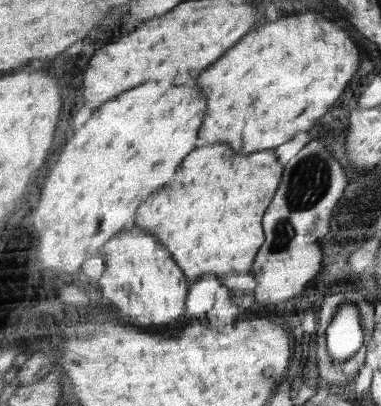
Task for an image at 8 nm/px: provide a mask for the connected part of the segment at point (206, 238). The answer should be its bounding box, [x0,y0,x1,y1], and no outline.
[135,143,283,284]

